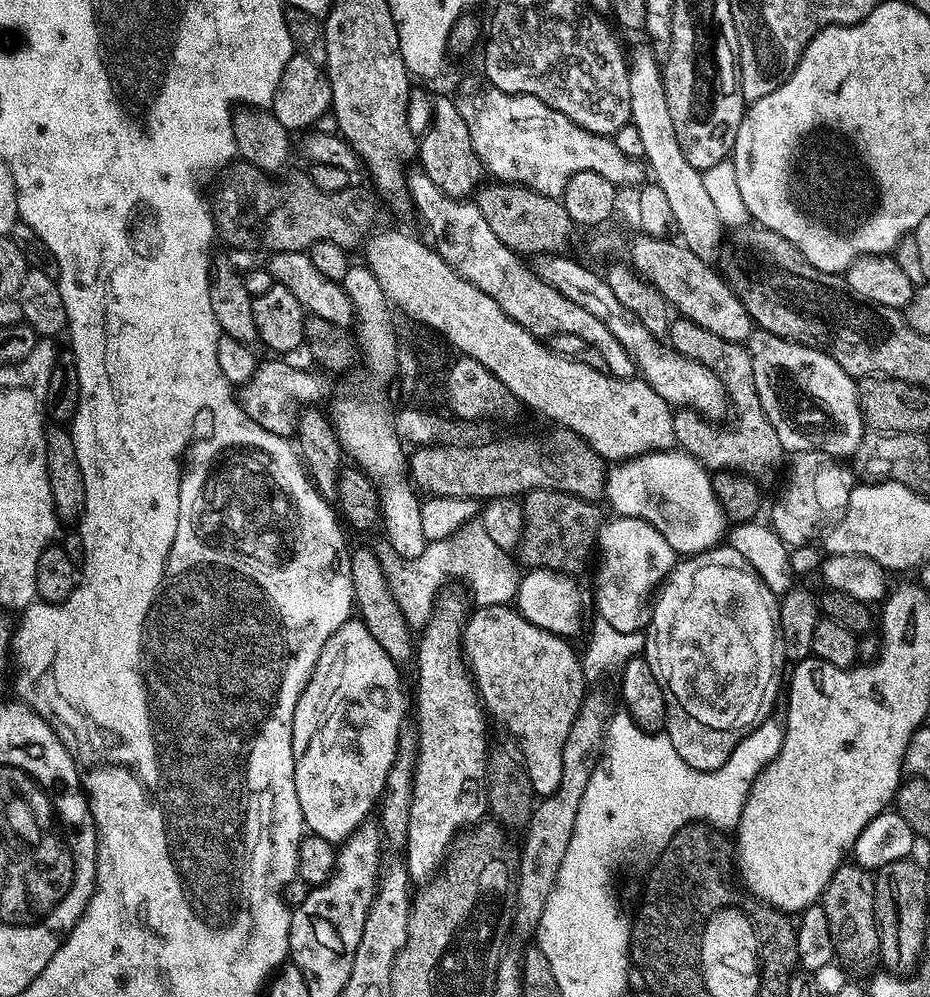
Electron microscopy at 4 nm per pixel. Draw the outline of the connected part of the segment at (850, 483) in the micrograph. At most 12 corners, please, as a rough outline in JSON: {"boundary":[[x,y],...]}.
{"boundary":[[793,453],[771,527],[790,548],[844,517],[853,471]]}

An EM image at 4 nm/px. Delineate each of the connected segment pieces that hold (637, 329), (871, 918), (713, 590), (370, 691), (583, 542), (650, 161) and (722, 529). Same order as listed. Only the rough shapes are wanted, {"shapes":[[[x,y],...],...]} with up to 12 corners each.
{"shapes":[[[613,296],[601,320],[672,406],[716,408],[716,374],[671,350]],[[834,870],[822,903],[837,953],[877,955],[873,873]],[[681,559],[643,655],[691,768],[769,715],[777,605]],[[360,618],[294,712],[305,829],[342,845],[383,797],[408,700]],[[553,488],[522,497],[528,552],[576,574],[597,547],[596,504]],[[648,42],[627,49],[631,123],[675,231],[707,257],[722,225],[682,156]],[[683,450],[613,463],[615,515],[682,556],[728,528],[709,471]]]}

